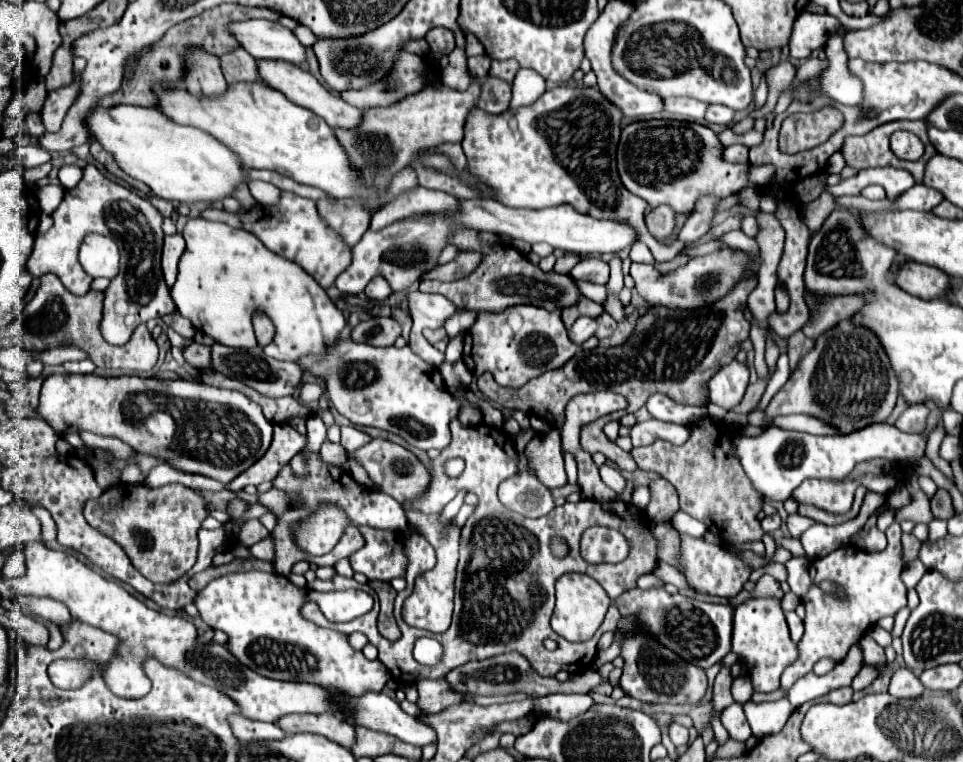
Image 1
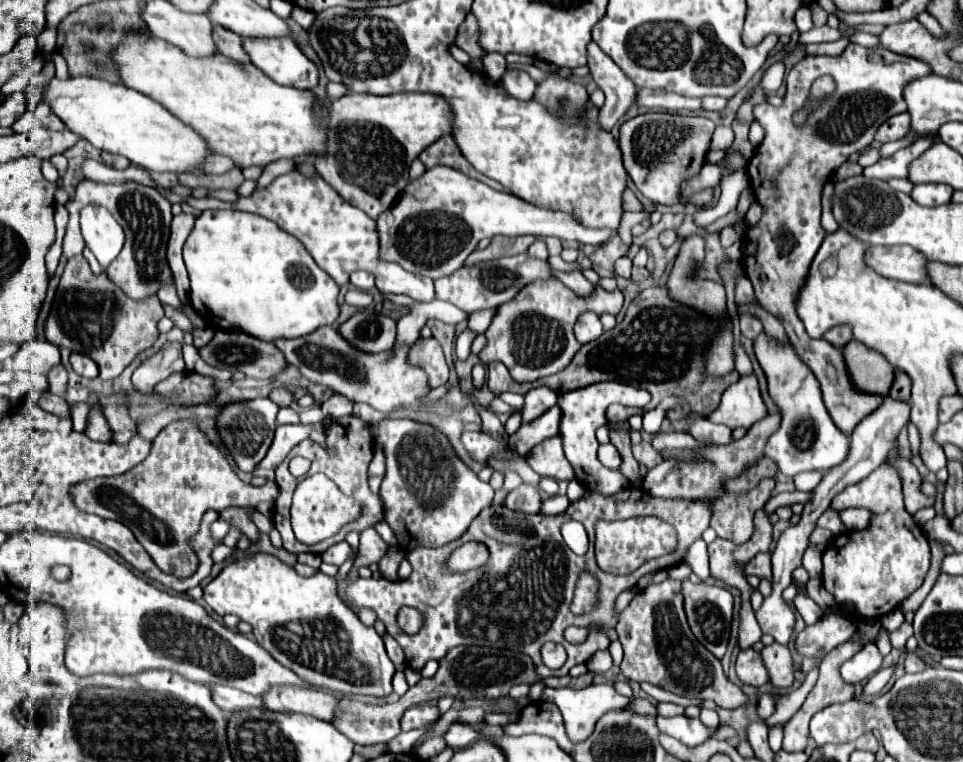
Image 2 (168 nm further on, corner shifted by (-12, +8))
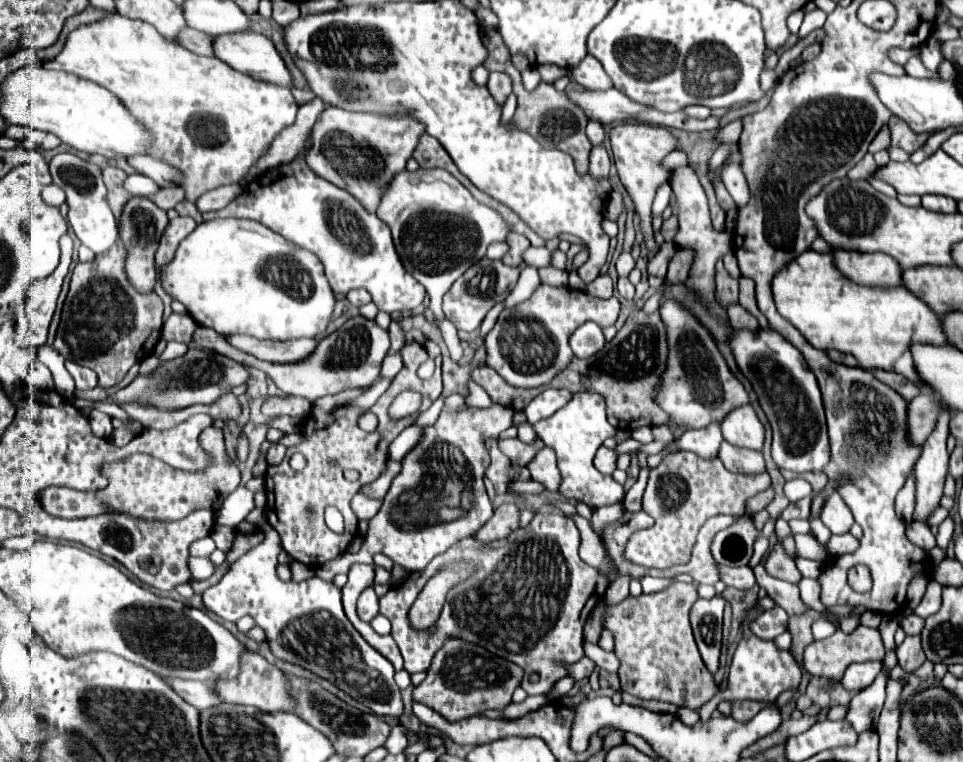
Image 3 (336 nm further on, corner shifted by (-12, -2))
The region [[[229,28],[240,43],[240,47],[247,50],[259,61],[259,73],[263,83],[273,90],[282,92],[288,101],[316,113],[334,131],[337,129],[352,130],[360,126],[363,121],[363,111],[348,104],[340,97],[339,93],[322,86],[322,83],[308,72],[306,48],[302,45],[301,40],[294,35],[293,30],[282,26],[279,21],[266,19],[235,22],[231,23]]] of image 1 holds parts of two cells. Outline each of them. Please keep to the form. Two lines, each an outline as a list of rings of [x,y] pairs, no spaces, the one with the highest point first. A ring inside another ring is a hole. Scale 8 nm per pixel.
[[[252,19],[229,26],[240,47],[259,60],[284,60],[293,66],[306,67],[307,52],[301,40],[279,23],[266,19]]]
[[[259,60],[259,73],[263,83],[273,88],[273,90],[282,92],[288,98],[288,101],[292,101],[294,104],[298,104],[298,106],[316,113],[334,131],[337,129],[356,129],[360,126],[361,121],[363,121],[363,111],[352,106],[352,104],[348,104],[348,102],[340,97],[339,93],[335,93],[329,90],[329,88],[322,86],[322,83],[318,82],[308,72],[306,67],[293,66],[293,64],[284,62],[284,60]]]

